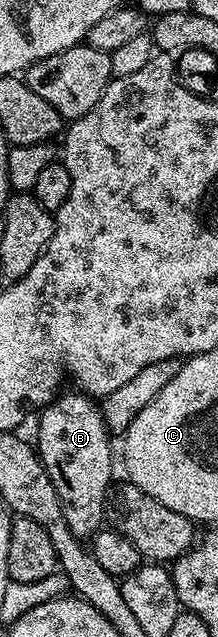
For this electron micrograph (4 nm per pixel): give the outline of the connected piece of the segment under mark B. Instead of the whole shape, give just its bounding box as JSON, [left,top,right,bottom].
[35,392,114,539]

